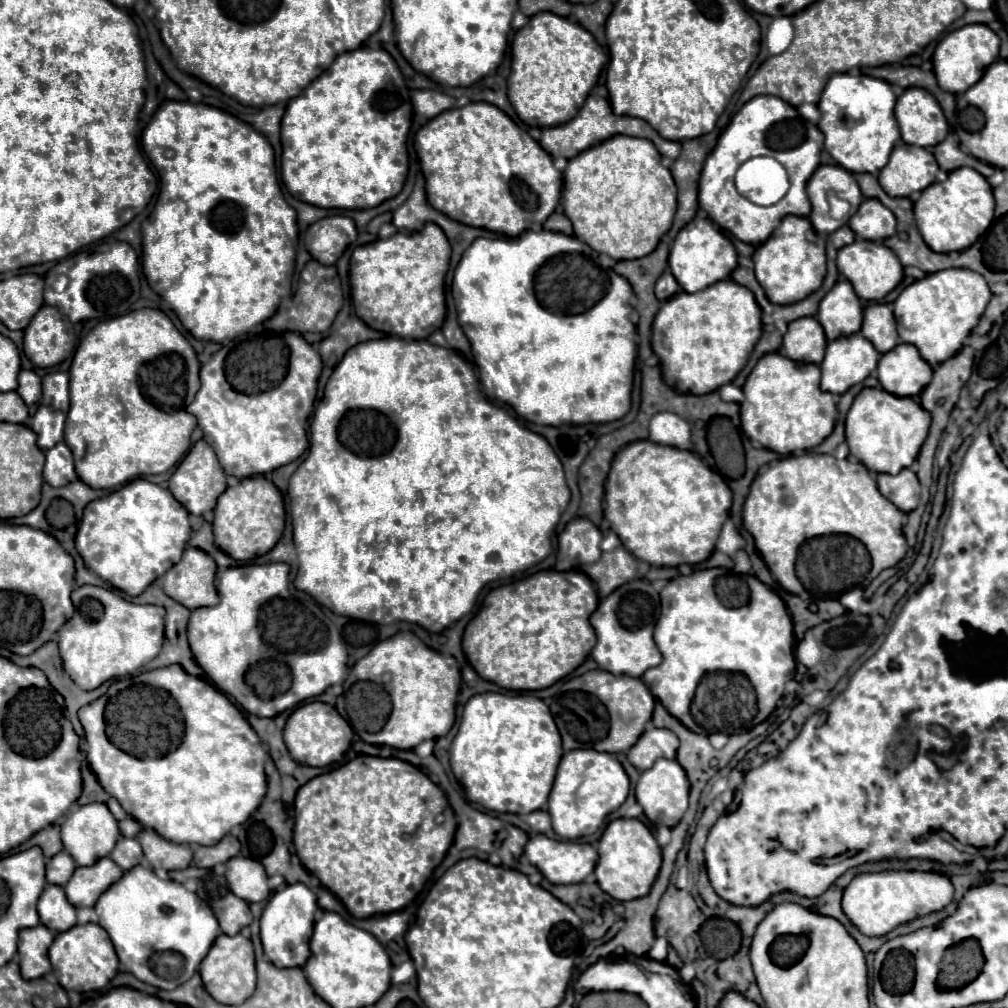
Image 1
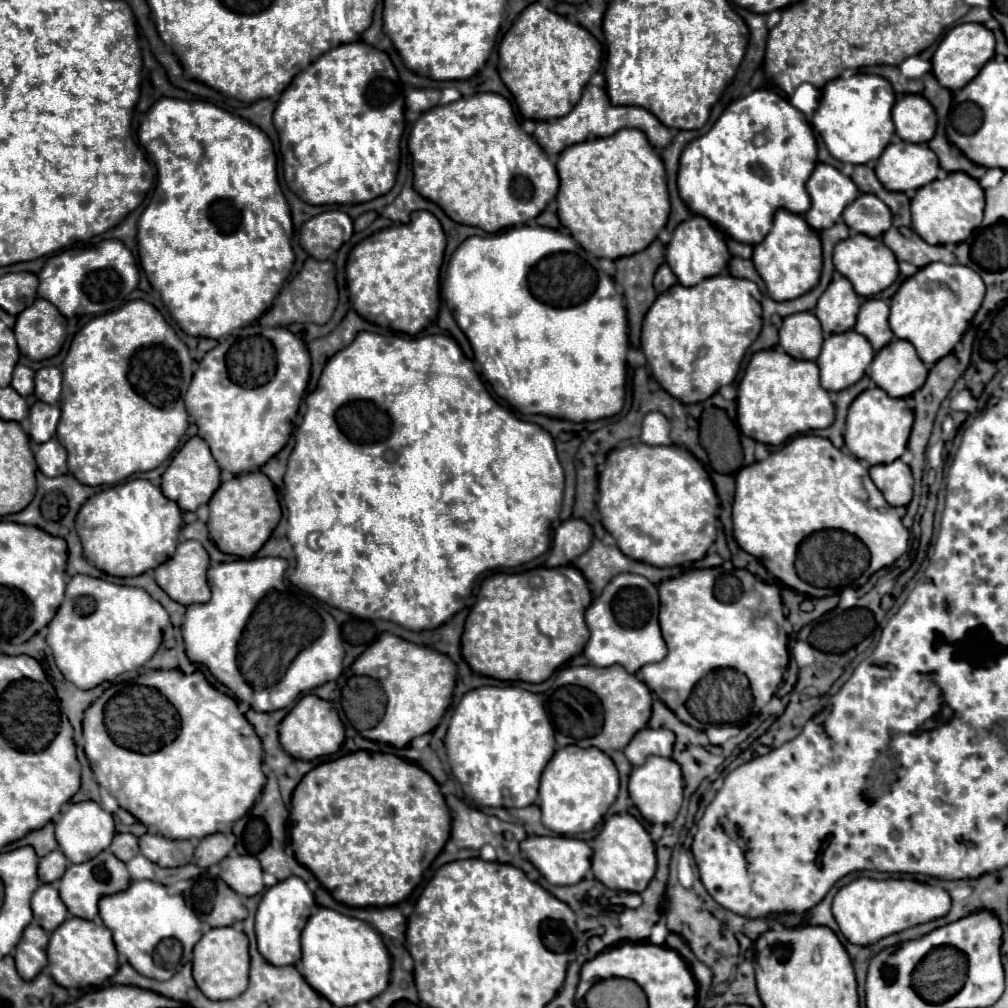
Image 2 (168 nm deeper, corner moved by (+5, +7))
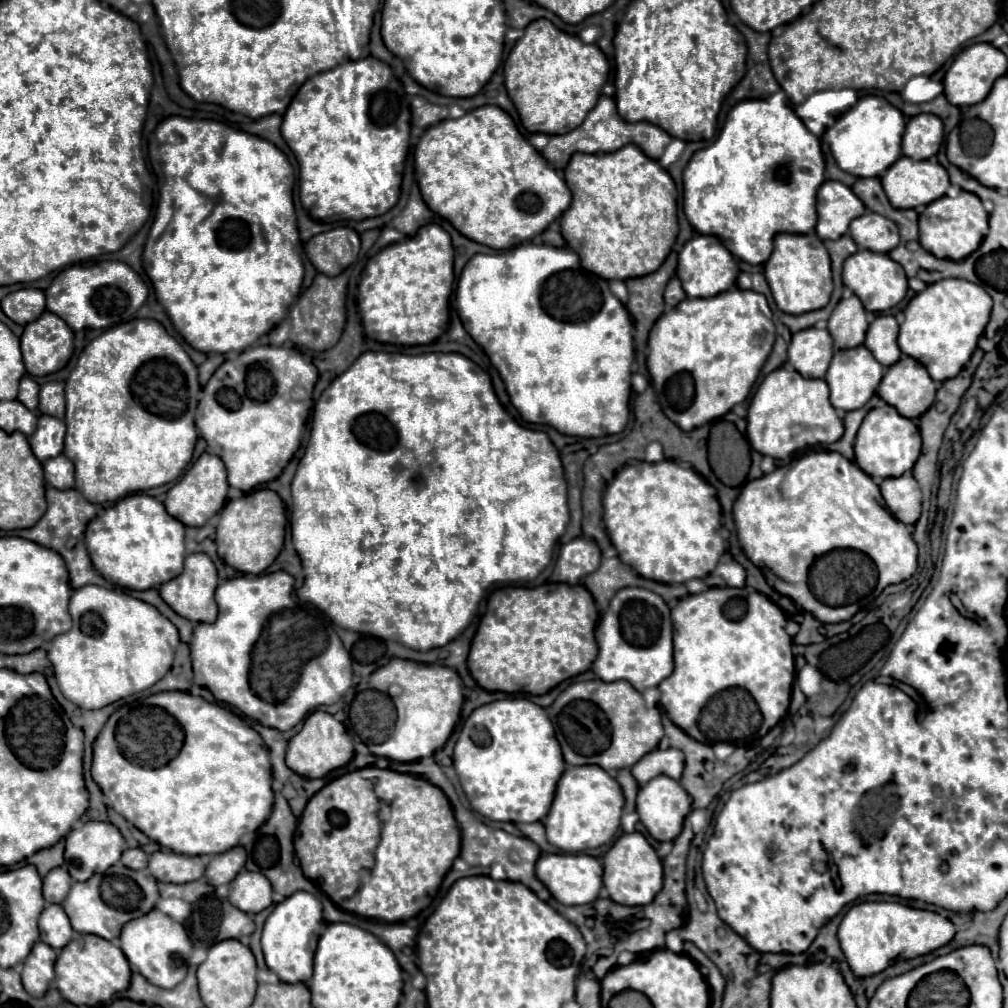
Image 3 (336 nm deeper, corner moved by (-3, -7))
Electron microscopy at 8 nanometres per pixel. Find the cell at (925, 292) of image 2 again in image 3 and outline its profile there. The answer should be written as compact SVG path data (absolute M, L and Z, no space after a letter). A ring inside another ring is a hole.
M943 279L927 285L925 291L917 293L905 307L905 321L899 331L899 349L925 365L931 379L947 381L953 379L965 363L971 359L977 339L983 335L985 325L991 317L991 305L987 291L965 279Z

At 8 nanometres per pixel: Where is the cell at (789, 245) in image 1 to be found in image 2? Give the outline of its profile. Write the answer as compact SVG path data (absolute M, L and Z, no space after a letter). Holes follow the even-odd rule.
M779 209L773 219L769 235L753 247L753 265L767 285L767 293L775 301L789 301L811 291L821 275L821 241L815 229L809 229L807 221L787 209Z

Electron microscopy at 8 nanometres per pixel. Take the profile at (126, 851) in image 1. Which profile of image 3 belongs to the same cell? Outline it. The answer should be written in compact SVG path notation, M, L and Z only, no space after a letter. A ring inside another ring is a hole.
M127 849L127 851L123 851L123 855L121 855L121 863L125 865L125 867L129 867L129 869L135 869L135 871L143 871L143 869L147 869L147 861L149 861L149 857L143 853L143 849Z

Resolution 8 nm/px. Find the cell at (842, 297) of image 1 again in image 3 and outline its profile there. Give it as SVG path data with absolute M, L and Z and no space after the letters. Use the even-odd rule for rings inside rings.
M851 295L841 299L829 317L829 333L833 335L835 349L851 349L859 347L865 341L867 333L867 313L861 301Z

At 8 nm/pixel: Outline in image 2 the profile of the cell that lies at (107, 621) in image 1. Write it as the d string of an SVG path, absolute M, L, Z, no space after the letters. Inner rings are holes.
M75 575L65 587L61 609L49 623L47 645L67 681L79 689L93 689L149 661L161 645L161 633L167 623L167 611L145 589Z

